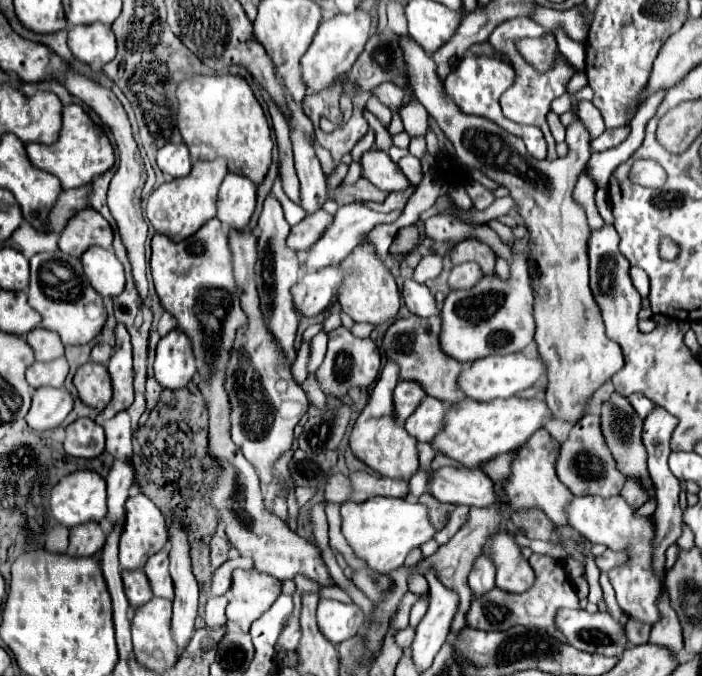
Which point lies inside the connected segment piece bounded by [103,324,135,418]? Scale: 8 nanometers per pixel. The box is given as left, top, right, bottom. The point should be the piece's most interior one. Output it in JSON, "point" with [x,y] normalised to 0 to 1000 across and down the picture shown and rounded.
{"point":[171,543]}

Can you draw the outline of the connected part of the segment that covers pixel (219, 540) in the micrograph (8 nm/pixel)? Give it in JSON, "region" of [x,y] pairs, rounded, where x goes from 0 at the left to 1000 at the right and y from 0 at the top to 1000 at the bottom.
{"region":[[[306,790],[301,799],[301,834],[303,834],[303,840],[312,840],[326,825],[326,817],[329,817],[329,805],[323,805],[323,796]]]}

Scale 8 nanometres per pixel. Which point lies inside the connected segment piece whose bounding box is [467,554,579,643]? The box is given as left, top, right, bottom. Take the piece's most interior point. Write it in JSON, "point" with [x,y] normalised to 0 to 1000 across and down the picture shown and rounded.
{"point":[764,899]}

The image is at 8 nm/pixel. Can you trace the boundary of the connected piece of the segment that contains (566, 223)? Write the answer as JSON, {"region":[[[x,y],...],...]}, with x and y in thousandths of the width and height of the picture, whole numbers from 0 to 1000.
{"region":[[[571,53],[568,71],[574,71],[580,89],[580,115],[585,118],[591,145],[605,157],[611,172],[645,213],[651,237],[719,275],[736,305],[736,314],[748,325],[754,340],[754,385],[762,391],[762,402],[756,405],[756,426],[762,426],[762,506],[774,538],[779,538],[782,562],[776,577],[779,601],[791,618],[819,627],[830,615],[842,586],[890,541],[885,515],[879,506],[865,500],[853,453],[842,438],[836,385],[842,337],[836,334],[833,311],[816,299],[822,260],[842,231],[839,198],[828,178],[822,178],[808,186],[811,228],[805,234],[793,234],[788,240],[756,234],[745,207],[736,201],[719,195],[694,175],[671,172],[648,160],[648,151],[637,142],[637,133],[620,107],[617,86],[588,56]]]}

